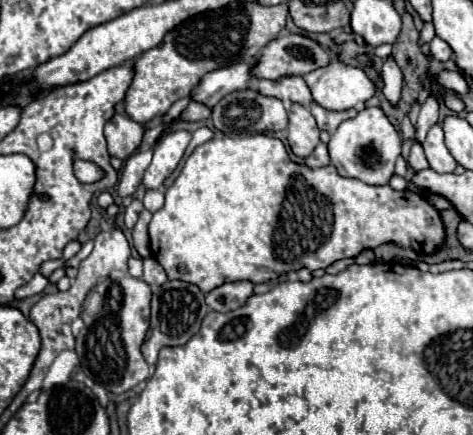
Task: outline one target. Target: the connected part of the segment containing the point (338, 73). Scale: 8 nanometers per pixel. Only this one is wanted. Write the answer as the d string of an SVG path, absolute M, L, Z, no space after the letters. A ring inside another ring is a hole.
M333 59L329 67L305 75L313 101L327 111L345 111L373 97L375 85L363 69L347 67Z

